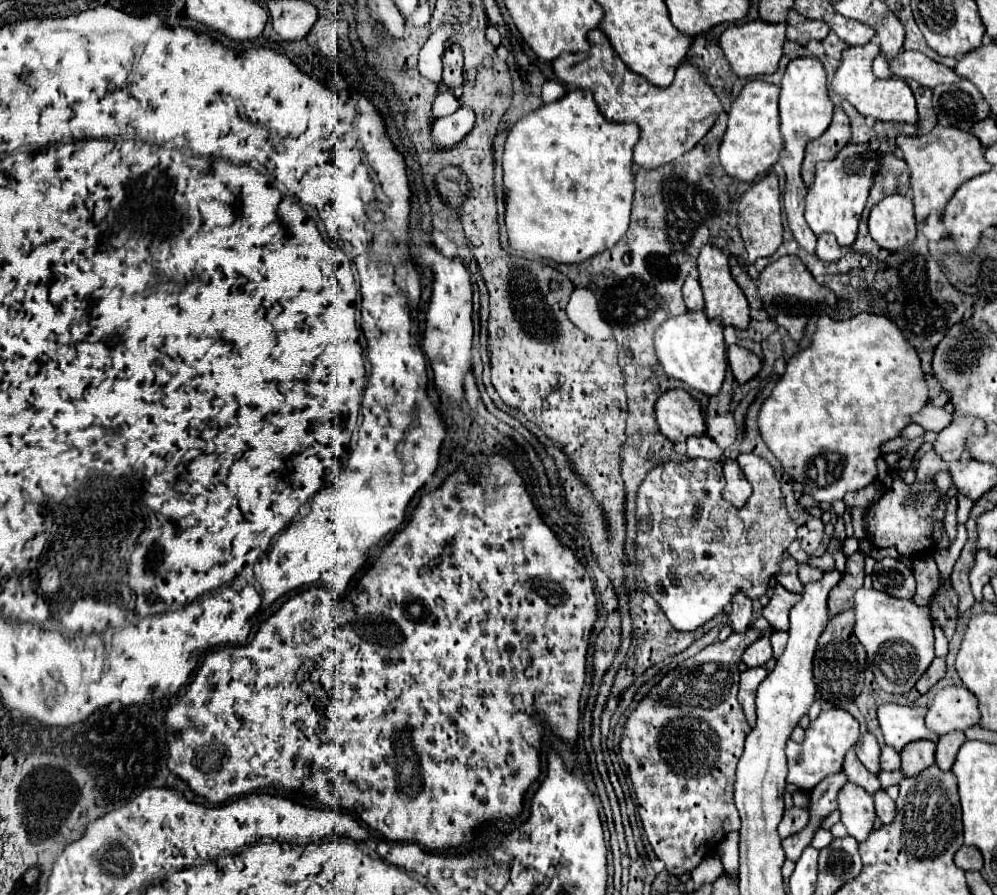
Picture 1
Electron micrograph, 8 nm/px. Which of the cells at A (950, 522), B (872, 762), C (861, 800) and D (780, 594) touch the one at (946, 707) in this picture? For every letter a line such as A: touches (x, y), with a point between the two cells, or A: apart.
A: apart
B: apart
C: apart
D: apart

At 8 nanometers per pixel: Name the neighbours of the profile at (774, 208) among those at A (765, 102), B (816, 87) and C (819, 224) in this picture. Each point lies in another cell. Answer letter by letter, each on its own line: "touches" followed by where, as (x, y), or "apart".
A: touches (759, 178)
B: touches (783, 210)
C: apart

